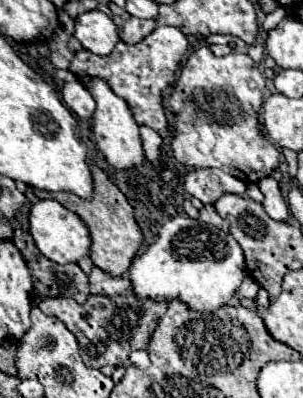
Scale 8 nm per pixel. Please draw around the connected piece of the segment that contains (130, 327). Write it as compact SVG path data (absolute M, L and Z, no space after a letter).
M127 291L117 297L91 295L83 305L69 297L45 297L45 301L37 301L37 307L45 315L59 317L67 329L77 337L81 345L81 357L87 367L101 369L103 365L129 365L129 353L135 349L145 349L149 339L167 311L169 301L149 301L141 299L135 293Z

